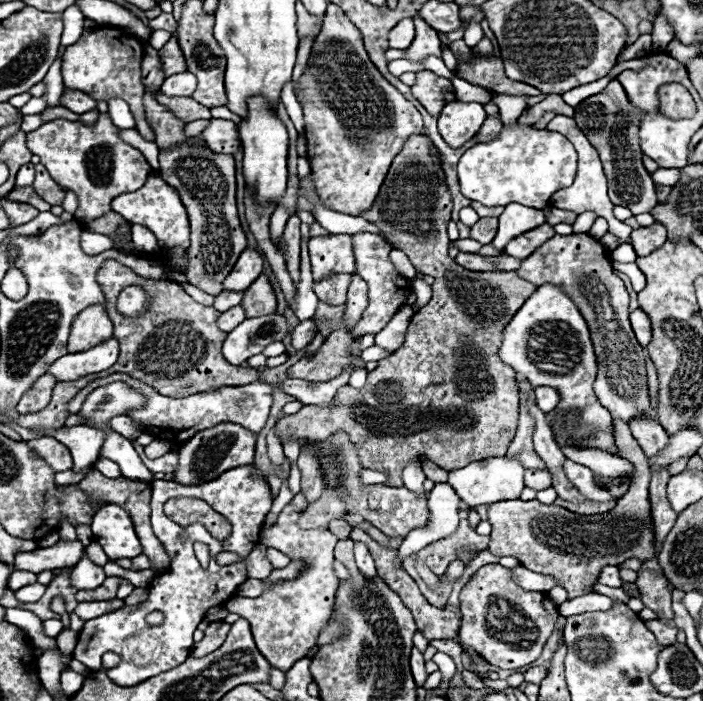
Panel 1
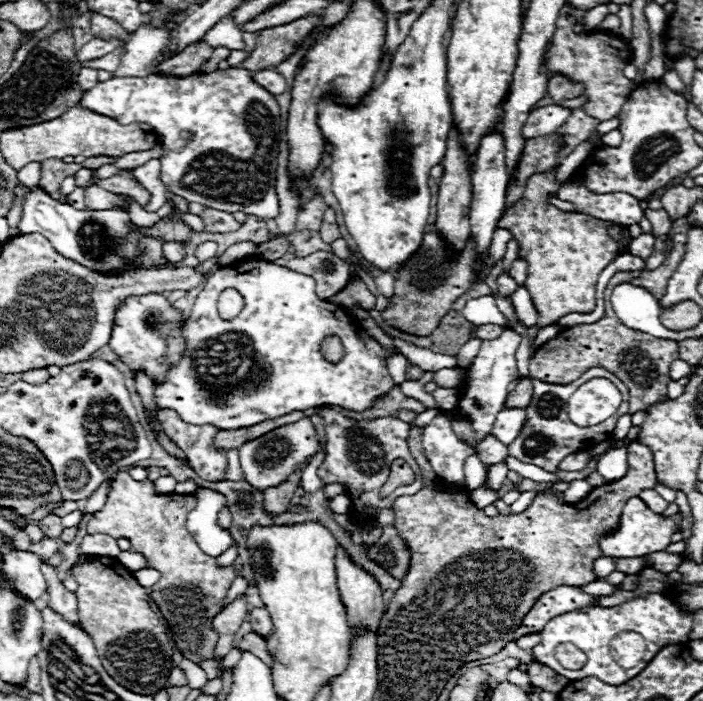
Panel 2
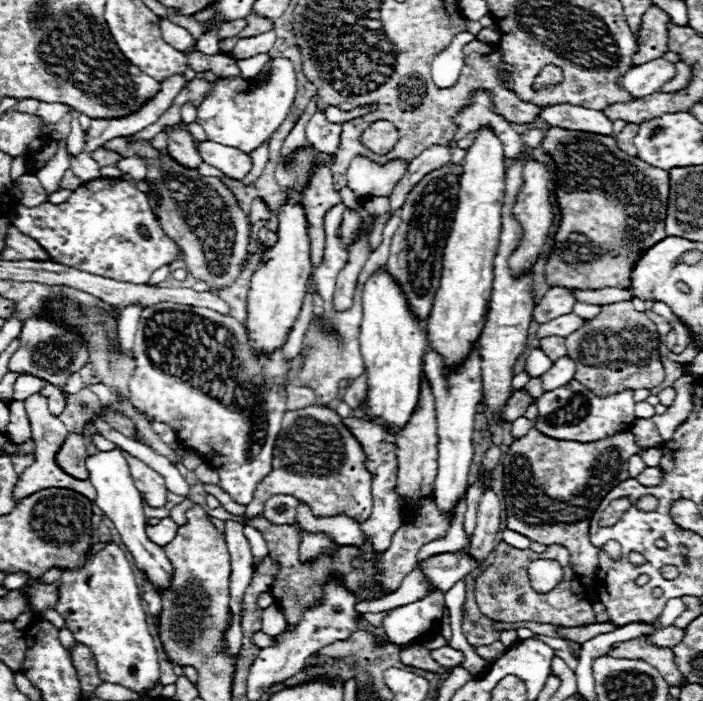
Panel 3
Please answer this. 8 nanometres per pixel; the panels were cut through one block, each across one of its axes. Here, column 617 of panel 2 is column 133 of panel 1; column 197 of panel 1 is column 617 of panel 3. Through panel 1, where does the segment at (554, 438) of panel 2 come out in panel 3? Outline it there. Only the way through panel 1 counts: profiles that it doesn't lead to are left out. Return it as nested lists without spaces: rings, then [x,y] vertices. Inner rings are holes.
[[[576,380],[564,384],[564,388],[544,392],[536,400],[536,406],[538,406],[538,418],[534,422],[534,428],[544,432],[544,436],[556,440],[576,440],[576,442],[604,440],[608,436],[614,436],[616,432],[626,432],[636,418],[634,416],[636,402],[632,400],[632,390],[600,398]]]

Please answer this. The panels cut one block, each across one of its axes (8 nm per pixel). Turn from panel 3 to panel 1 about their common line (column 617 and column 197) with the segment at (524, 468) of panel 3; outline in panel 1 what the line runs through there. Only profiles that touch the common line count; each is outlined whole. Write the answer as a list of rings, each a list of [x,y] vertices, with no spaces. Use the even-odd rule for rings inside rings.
[[[218,424],[216,428],[198,432],[192,436],[192,440],[184,442],[178,448],[178,466],[174,470],[174,482],[184,486],[196,486],[208,480],[214,480],[216,476],[224,474],[230,468],[250,464],[254,460],[254,446],[256,446],[256,434],[240,428],[238,424]]]

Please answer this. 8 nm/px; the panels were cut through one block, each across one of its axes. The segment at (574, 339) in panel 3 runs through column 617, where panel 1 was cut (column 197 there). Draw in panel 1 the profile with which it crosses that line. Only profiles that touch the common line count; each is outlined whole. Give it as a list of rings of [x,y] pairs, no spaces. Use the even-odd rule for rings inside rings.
[[[106,262],[98,272],[98,282],[108,298],[106,310],[108,310],[110,320],[114,322],[114,338],[118,338],[118,342],[120,342],[120,358],[112,368],[108,368],[108,374],[126,372],[126,374],[150,384],[162,396],[190,396],[192,392],[210,392],[212,388],[222,388],[222,386],[252,384],[252,380],[262,378],[260,370],[244,370],[240,366],[232,366],[224,360],[224,356],[220,356],[220,348],[222,348],[222,342],[226,336],[226,332],[218,330],[218,326],[216,326],[216,316],[220,316],[220,312],[216,312],[212,306],[202,306],[196,300],[192,300],[180,288],[178,282],[166,280],[166,278],[146,280],[142,276],[136,276],[130,268],[124,268],[118,262]],[[128,286],[140,286],[150,296],[150,308],[138,318],[126,318],[116,310],[118,294]]]

